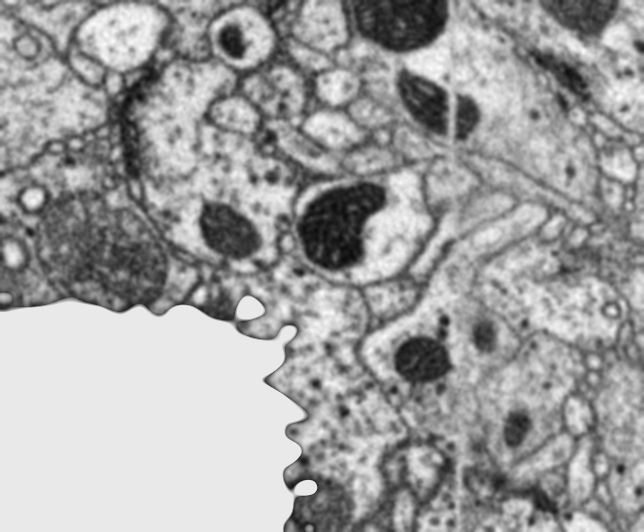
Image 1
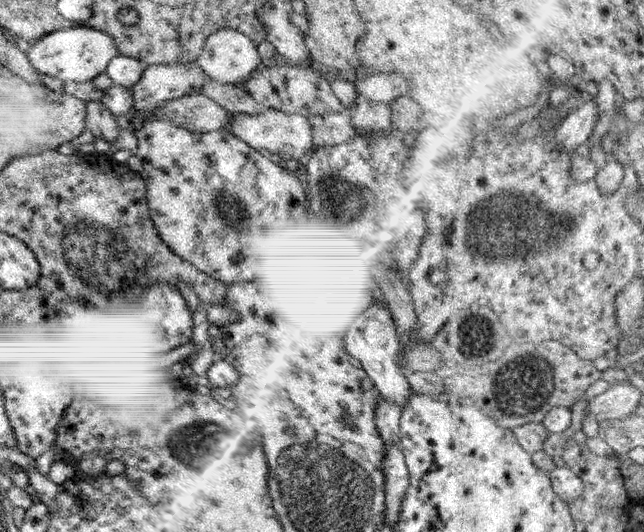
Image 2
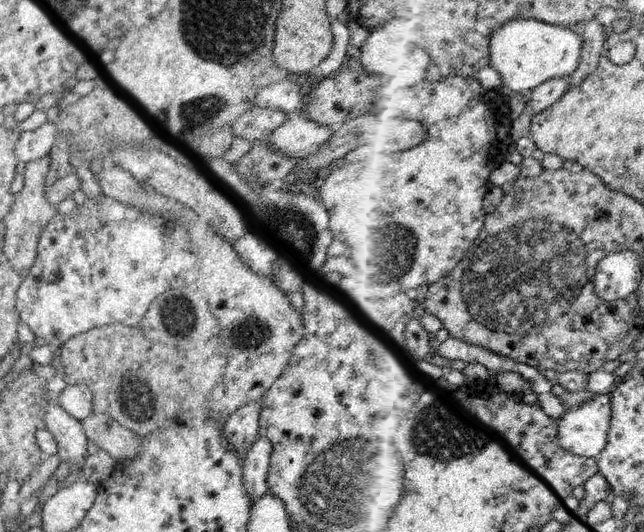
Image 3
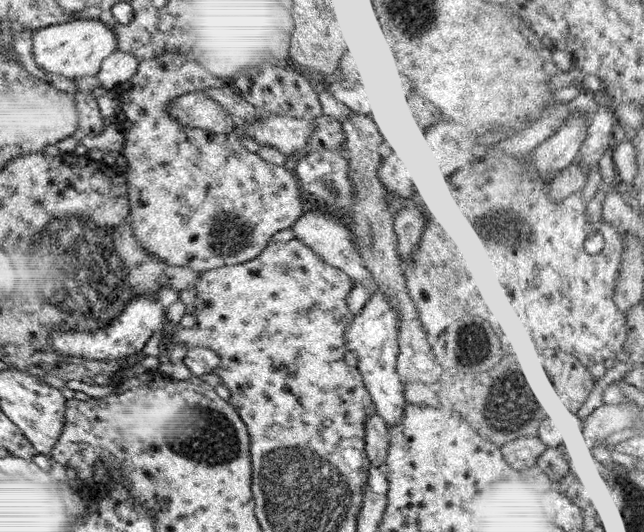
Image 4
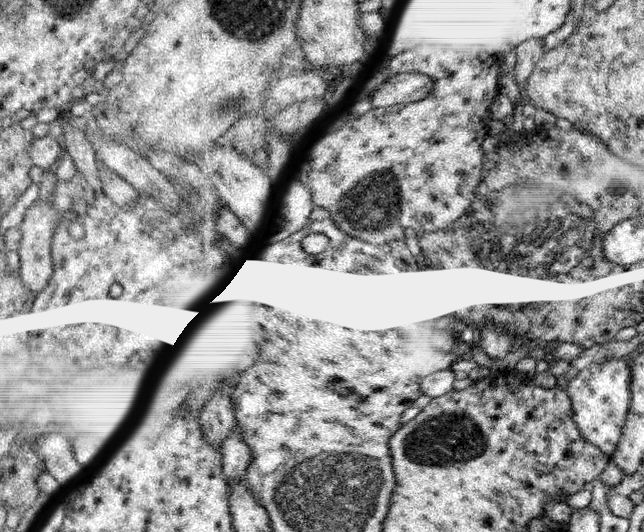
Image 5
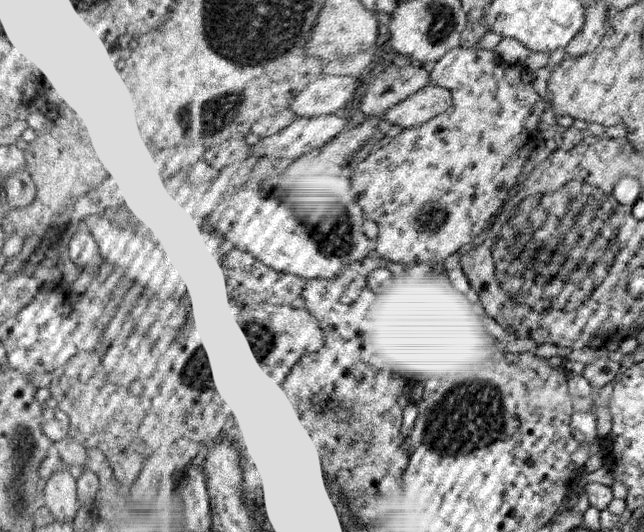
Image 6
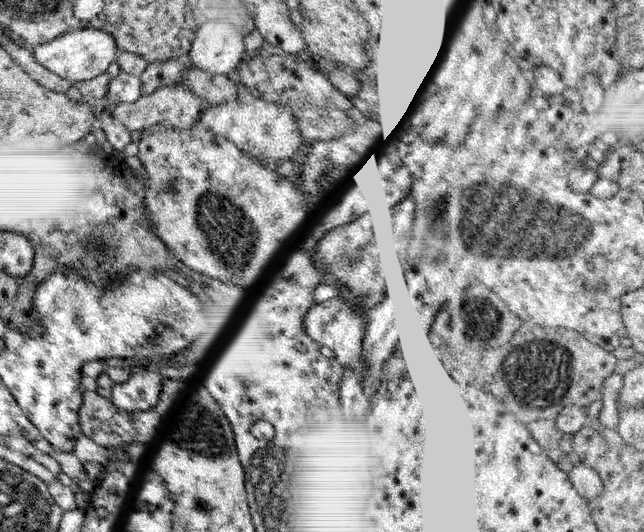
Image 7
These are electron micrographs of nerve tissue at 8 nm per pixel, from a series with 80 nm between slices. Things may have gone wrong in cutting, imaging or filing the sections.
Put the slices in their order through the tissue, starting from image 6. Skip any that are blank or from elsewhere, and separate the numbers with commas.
6, 1, 3, 5, 4, 2, 7

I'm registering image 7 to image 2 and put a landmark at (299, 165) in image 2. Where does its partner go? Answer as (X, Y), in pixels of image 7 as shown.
(298, 167)

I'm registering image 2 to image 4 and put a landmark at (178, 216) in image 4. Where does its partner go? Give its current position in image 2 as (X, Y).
(195, 220)

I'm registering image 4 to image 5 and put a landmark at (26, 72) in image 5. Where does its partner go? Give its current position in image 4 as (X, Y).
(643, 60)

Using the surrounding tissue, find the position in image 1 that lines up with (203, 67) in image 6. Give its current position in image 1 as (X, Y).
(445, 58)

